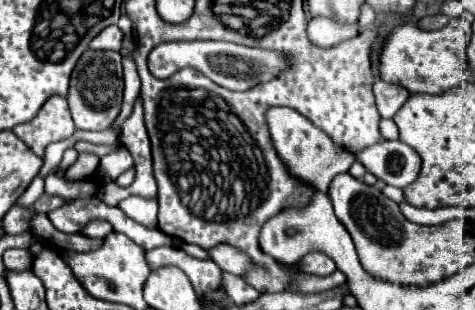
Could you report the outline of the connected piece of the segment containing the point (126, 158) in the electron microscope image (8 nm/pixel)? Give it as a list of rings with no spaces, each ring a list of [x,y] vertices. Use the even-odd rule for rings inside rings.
[[[118,147],[116,151],[100,158],[100,165],[104,173],[112,180],[116,180],[123,172],[133,167],[133,164],[132,155],[124,147]]]

